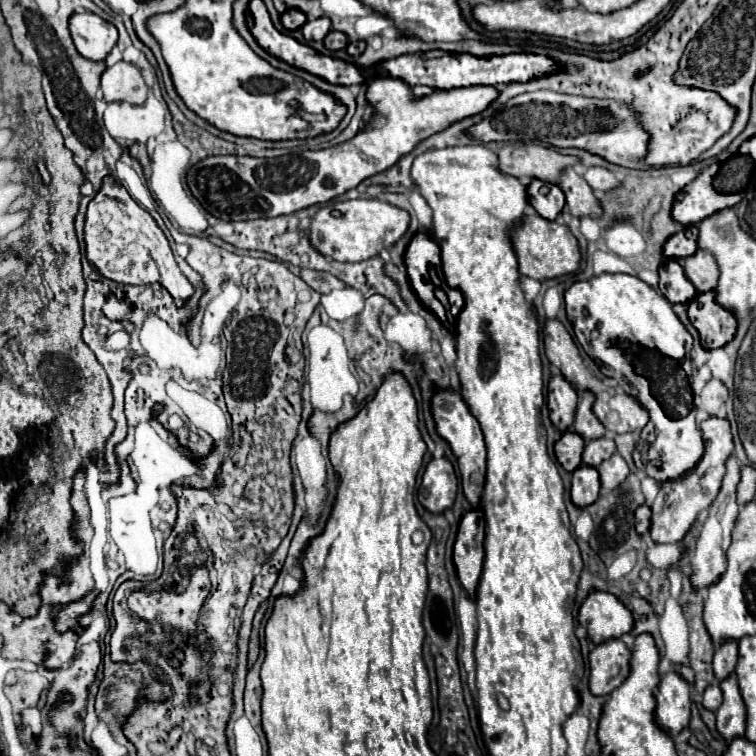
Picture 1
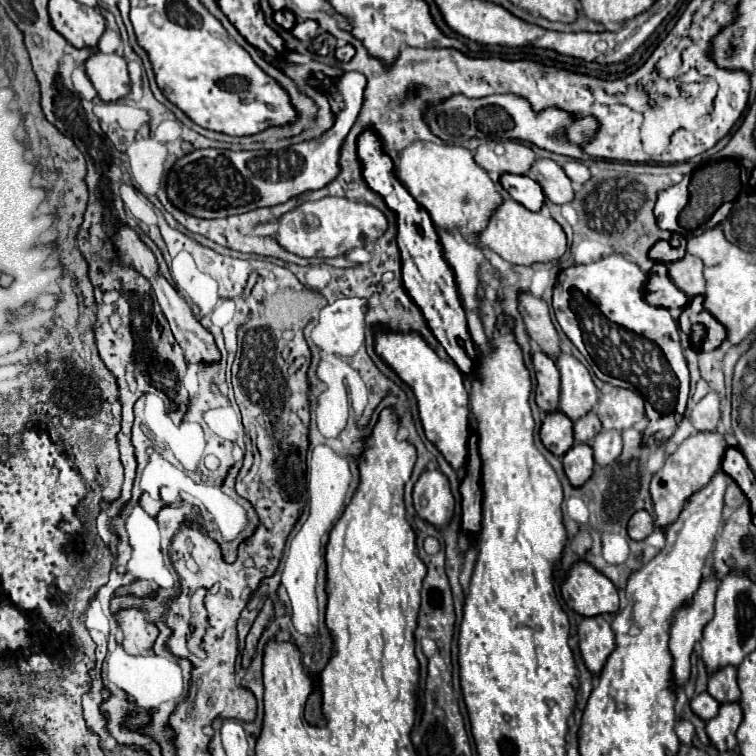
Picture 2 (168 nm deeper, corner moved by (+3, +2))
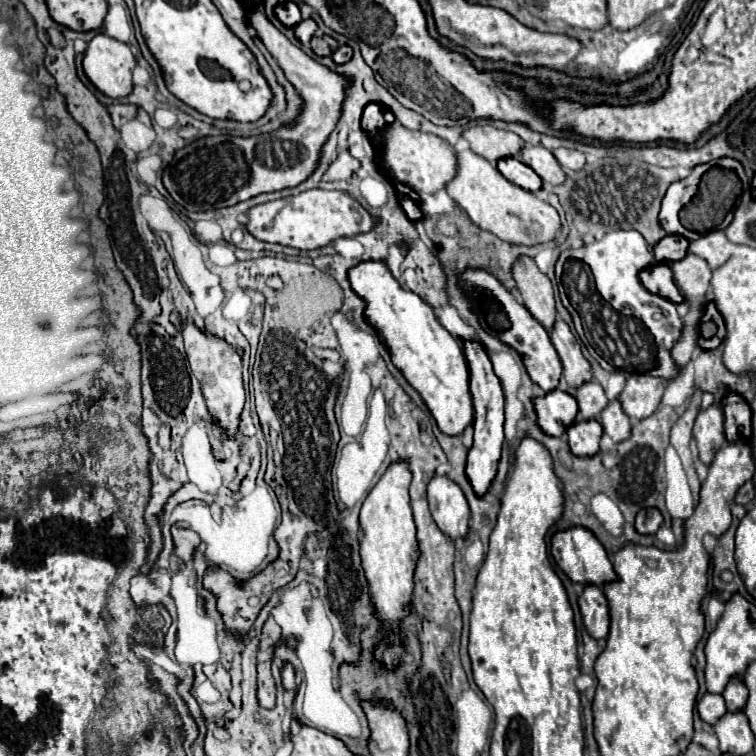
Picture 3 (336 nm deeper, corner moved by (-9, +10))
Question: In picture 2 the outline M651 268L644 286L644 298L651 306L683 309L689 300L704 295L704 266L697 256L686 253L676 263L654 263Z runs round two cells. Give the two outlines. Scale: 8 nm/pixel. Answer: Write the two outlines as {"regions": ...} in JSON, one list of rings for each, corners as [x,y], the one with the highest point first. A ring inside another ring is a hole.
{"regions":[[[[686,253],[683,258],[676,260],[676,263],[667,264],[667,269],[669,279],[678,290],[684,292],[688,301],[695,296],[704,295],[704,266],[700,258]]],[[[654,263],[651,268],[644,286],[646,302],[656,307],[683,309],[689,302],[688,298],[669,279],[667,265]]]]}

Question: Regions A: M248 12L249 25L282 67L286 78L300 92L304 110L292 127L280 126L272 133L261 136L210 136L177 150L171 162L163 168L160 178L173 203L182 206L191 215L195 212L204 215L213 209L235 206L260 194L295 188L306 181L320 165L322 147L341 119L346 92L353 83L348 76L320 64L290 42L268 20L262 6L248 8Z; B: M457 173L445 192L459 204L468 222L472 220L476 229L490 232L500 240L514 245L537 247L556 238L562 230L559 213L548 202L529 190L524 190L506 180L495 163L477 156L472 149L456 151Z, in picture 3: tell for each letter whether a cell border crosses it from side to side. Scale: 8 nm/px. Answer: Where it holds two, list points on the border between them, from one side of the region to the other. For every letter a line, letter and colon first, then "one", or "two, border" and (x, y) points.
A: one
B: one

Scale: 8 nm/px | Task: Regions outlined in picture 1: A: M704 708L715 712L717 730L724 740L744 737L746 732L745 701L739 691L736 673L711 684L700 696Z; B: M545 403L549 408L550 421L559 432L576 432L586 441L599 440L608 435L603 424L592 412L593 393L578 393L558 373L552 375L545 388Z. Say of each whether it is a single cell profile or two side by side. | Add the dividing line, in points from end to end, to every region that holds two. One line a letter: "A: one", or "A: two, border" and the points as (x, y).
A: two, border (718, 683), (717, 685), (722, 692), (722, 701), (715, 712)
B: two, border (580, 393), (572, 422), (572, 430)

